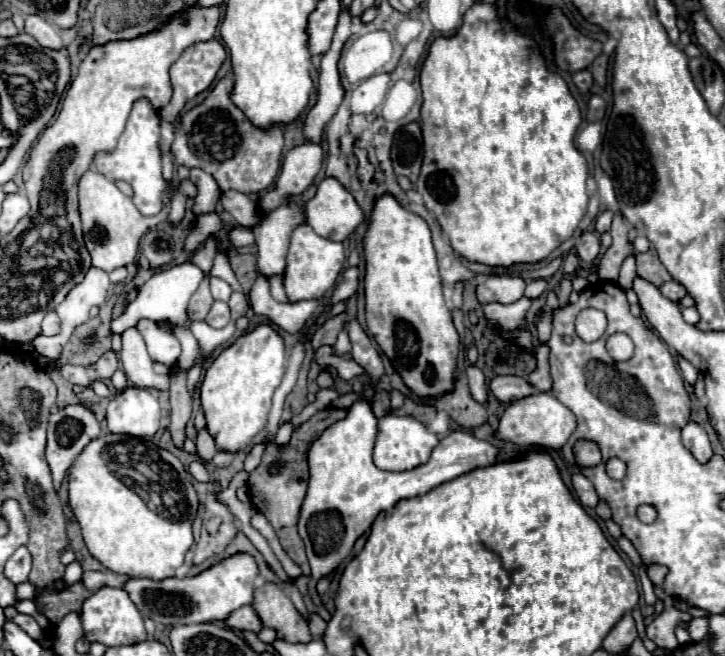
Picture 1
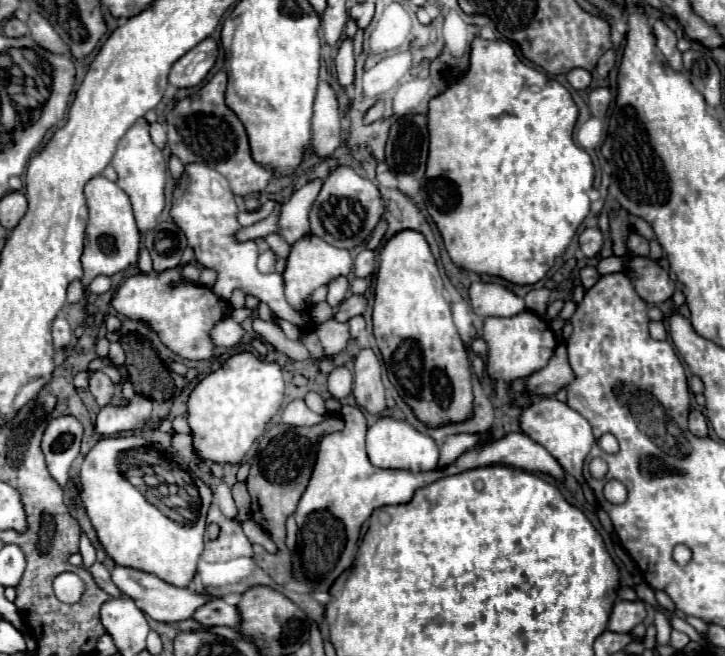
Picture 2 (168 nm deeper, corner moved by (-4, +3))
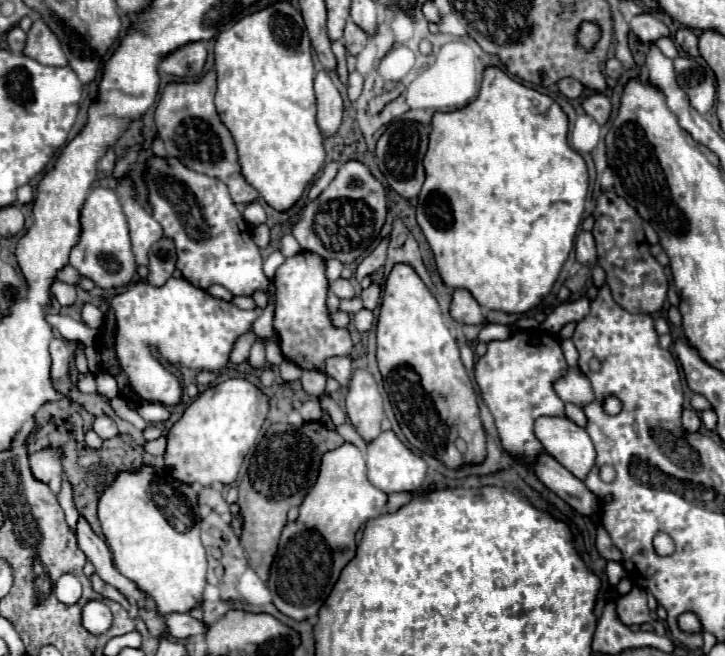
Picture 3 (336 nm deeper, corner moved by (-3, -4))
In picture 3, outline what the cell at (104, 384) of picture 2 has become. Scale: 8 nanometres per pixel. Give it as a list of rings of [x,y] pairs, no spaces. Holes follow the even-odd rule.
[[[98,416],[94,420],[94,432],[98,432],[104,440],[108,440],[108,438],[118,434],[118,428],[116,428],[116,424],[114,424],[114,420],[110,416]]]

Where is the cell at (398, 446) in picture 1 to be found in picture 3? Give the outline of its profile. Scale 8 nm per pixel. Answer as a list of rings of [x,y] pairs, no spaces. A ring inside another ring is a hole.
[[[392,430],[382,432],[378,438],[374,438],[368,448],[366,448],[366,464],[368,464],[368,480],[380,488],[386,494],[392,492],[404,492],[404,490],[412,490],[416,492],[418,488],[422,488],[424,478],[426,478],[426,462],[414,454],[410,448],[406,448]]]

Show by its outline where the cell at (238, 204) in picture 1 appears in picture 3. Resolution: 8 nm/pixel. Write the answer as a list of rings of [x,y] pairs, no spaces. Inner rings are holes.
[[[252,202],[244,208],[244,220],[248,224],[264,224],[266,222],[266,212],[258,202]]]

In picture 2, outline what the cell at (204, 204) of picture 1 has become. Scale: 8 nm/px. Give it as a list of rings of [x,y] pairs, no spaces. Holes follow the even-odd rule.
[[[201,163],[185,165],[185,173],[175,181],[171,217],[175,225],[179,225],[179,229],[185,233],[187,243],[195,253],[195,259],[203,267],[217,271],[219,297],[229,299],[233,289],[241,289],[243,293],[253,295],[261,299],[263,303],[267,303],[271,313],[275,313],[275,317],[285,319],[303,329],[315,327],[331,319],[332,308],[326,301],[312,306],[312,319],[311,310],[304,313],[295,311],[283,295],[283,277],[279,273],[267,273],[267,275],[259,273],[257,269],[259,251],[257,251],[255,241],[237,241],[235,237],[235,233],[241,229],[237,221],[237,213],[239,211],[237,211],[235,195],[231,193],[229,181],[221,173]]]

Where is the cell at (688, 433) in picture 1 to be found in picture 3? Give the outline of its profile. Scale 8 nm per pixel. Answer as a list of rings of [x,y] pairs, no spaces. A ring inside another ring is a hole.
[[[684,410],[684,414],[682,414],[682,426],[684,426],[688,432],[698,432],[700,426],[702,426],[700,414],[698,414],[696,410]]]

